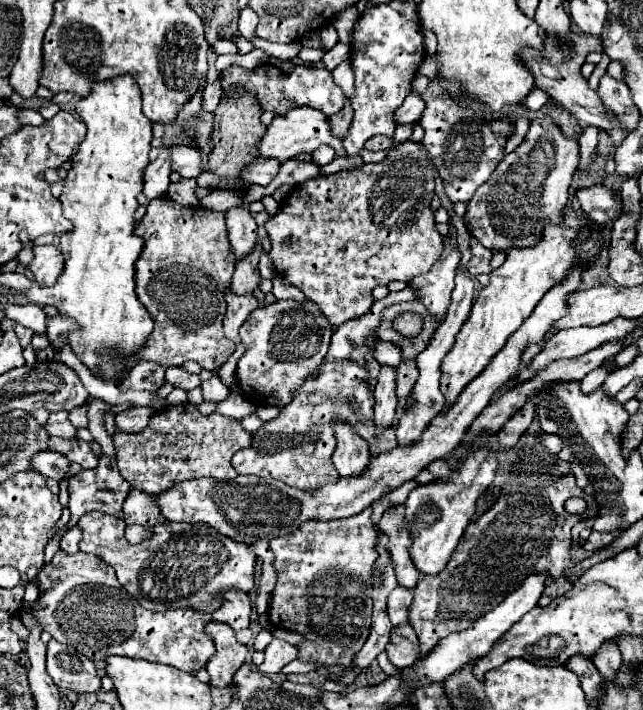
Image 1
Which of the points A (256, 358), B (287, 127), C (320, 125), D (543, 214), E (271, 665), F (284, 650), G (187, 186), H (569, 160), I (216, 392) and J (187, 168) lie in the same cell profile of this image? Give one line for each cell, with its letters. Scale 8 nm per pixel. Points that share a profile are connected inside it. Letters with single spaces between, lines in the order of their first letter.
A
B C
D H
E F
G
I
J

